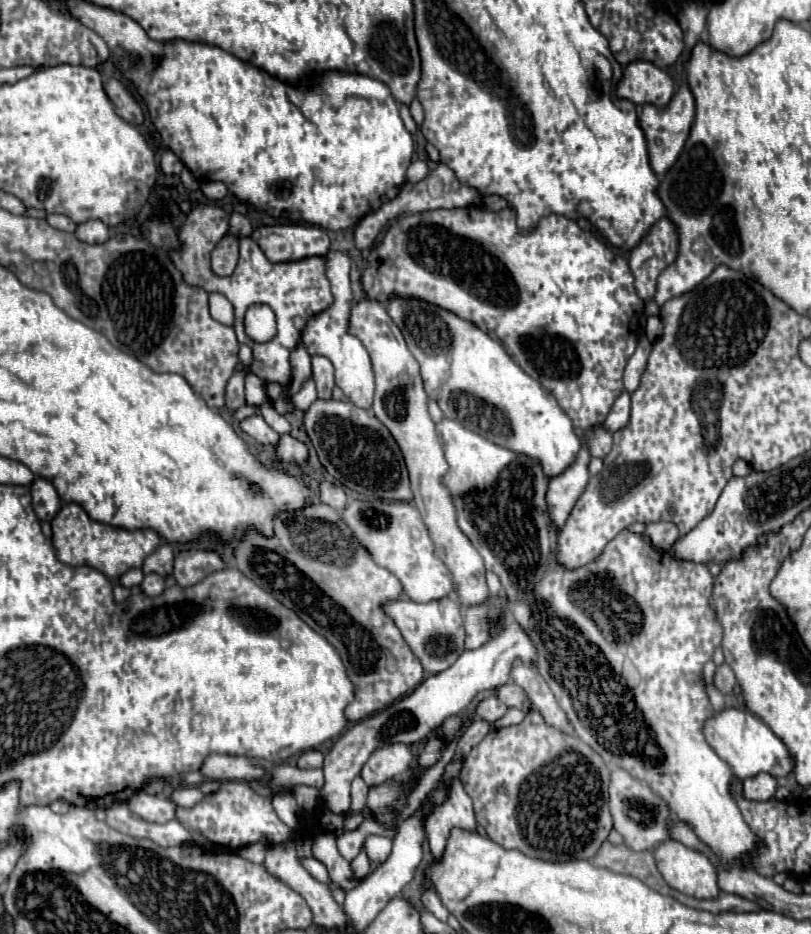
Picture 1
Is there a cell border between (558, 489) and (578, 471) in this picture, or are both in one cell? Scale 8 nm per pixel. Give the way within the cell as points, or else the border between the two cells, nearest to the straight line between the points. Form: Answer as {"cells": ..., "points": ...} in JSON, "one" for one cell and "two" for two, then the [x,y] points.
{"cells":"one","points":[[566,480]]}

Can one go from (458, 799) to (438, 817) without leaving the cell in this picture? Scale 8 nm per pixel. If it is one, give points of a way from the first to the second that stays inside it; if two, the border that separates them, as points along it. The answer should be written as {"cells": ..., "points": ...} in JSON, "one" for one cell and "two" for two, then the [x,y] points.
{"cells":"one","points":[[458,814]]}

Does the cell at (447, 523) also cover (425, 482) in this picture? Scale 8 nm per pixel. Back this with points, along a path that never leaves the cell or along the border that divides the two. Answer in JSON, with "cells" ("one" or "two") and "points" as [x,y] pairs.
{"cells":"one","points":[[441,501]]}

